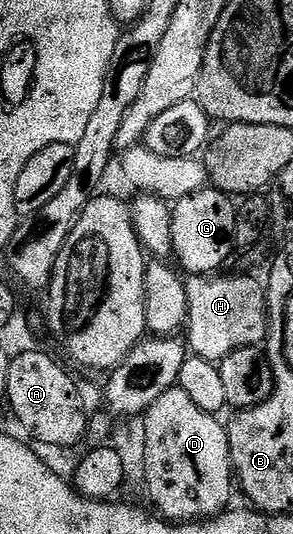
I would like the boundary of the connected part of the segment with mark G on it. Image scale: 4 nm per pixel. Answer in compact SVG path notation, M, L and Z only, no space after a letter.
M205 187L186 195L182 200L171 206L172 210L172 250L175 257L180 259L181 265L190 275L212 275L232 257L232 252L237 252L236 243L236 214L238 205L229 194L215 187Z

